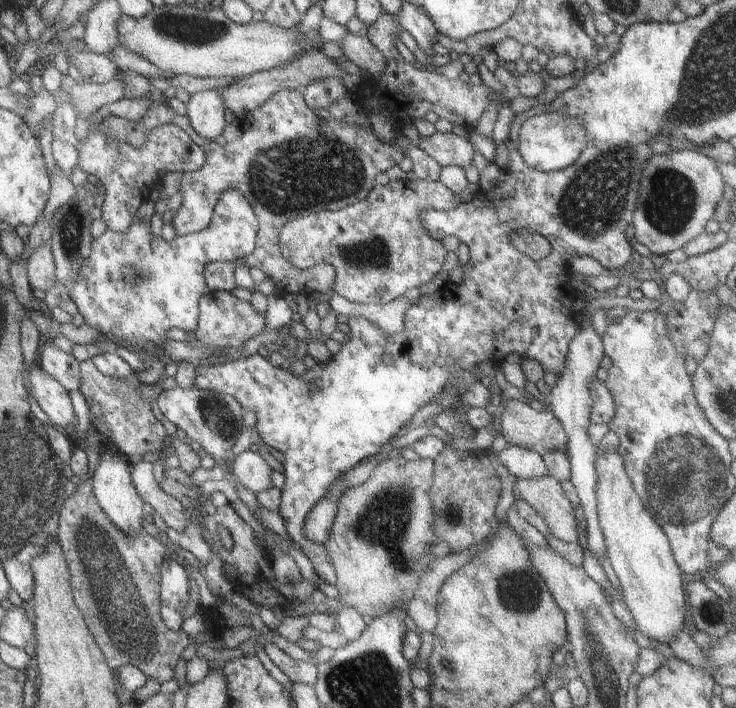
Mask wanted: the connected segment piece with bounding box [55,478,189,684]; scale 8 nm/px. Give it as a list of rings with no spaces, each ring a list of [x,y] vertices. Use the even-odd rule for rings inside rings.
[[[89,478],[81,479],[75,491],[66,496],[58,512],[58,523],[55,538],[67,562],[69,584],[75,606],[83,615],[83,620],[93,636],[97,648],[101,651],[105,664],[114,672],[125,664],[131,664],[140,670],[146,678],[155,682],[167,682],[173,677],[173,668],[181,653],[189,644],[189,636],[181,629],[177,632],[169,630],[159,614],[159,564],[165,558],[173,558],[175,562],[185,566],[172,546],[165,546],[164,541],[152,538],[145,529],[133,534],[125,534],[113,524],[101,508],[93,494]]]

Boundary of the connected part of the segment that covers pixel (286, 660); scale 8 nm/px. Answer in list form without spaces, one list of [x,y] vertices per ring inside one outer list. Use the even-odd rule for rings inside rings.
[[[273,642],[263,646],[267,658],[289,678],[293,684],[312,684],[316,678],[316,666],[305,661],[296,661],[283,653]]]

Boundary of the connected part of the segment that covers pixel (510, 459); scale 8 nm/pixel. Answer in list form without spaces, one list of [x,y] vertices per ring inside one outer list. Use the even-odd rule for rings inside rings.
[[[506,444],[496,455],[507,472],[515,478],[541,478],[546,474],[542,456],[535,451]]]

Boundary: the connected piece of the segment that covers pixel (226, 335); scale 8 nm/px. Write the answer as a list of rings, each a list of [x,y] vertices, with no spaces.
[[[207,291],[198,302],[198,321],[196,322],[195,340],[216,348],[237,348],[248,338],[260,332],[265,326],[264,312],[253,310],[248,302],[237,299],[231,291]]]

